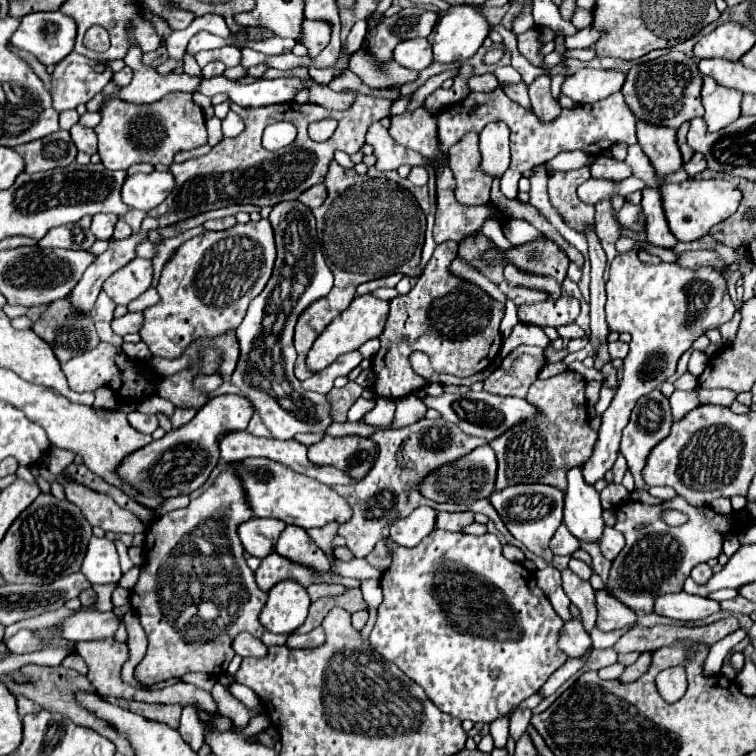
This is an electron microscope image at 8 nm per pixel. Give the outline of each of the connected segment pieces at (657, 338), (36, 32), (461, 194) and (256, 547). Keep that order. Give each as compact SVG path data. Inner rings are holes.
M633 249L626 254L618 254L612 264L610 264L610 278L606 284L606 322L610 324L610 332L628 332L632 336L630 340L630 352L624 358L624 376L620 380L620 388L608 406L608 410L602 414L602 426L598 432L598 442L594 446L592 458L582 466L582 476L586 478L586 484L594 486L598 480L604 478L604 474L614 466L616 456L618 456L618 446L620 446L620 434L624 426L630 420L630 412L636 406L636 402L650 394L650 390L660 388L674 372L680 356L692 346L700 334L704 334L710 328L720 328L724 322L732 320L736 306L730 300L726 292L726 282L724 276L714 270L714 268L702 268L702 270L686 270L678 264L666 264L660 262L658 266L654 264L644 264L638 260L638 250Z
M60 10L34 12L20 20L20 28L12 36L12 44L34 54L44 66L58 64L66 58L76 40L74 20Z
M466 134L462 142L450 148L450 168L456 178L456 198L490 196L492 178L480 166L478 134Z
M250 518L238 528L238 536L242 540L244 550L250 556L266 558L268 554L274 552L274 544L284 528L286 528L284 522L272 518Z

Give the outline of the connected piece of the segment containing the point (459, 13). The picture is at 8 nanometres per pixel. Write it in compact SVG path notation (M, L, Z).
M462 4L462 6L452 6L444 12L438 12L438 22L436 22L432 34L428 36L428 40L434 48L434 62L450 64L450 62L468 60L470 56L474 56L478 52L478 48L482 46L482 42L486 40L488 34L490 34L490 24L478 6Z

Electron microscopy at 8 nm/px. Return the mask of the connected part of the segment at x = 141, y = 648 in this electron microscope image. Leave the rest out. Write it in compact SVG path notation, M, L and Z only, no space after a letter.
M134 611L126 613L123 620L128 634L127 646L130 656L128 658L128 662L124 664L122 680L124 680L124 682L128 682L128 684L132 684L132 686L142 688L142 686L134 680L134 666L142 660L147 651L147 636L140 624L138 615Z

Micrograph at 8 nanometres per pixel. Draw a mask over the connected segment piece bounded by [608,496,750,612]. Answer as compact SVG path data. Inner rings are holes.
M674 496L662 506L650 506L642 502L626 502L616 510L616 530L624 534L626 546L620 556L612 562L608 588L614 596L632 610L652 612L652 604L656 594L680 592L684 580L690 576L692 568L700 562L708 562L710 558L718 558L722 552L722 542L730 534L734 526L746 526L746 516L740 512L732 512L728 516L716 514L710 506L692 506L682 496ZM662 510L678 510L688 514L688 522L684 526L672 528L662 520ZM648 524L644 530L636 526Z

